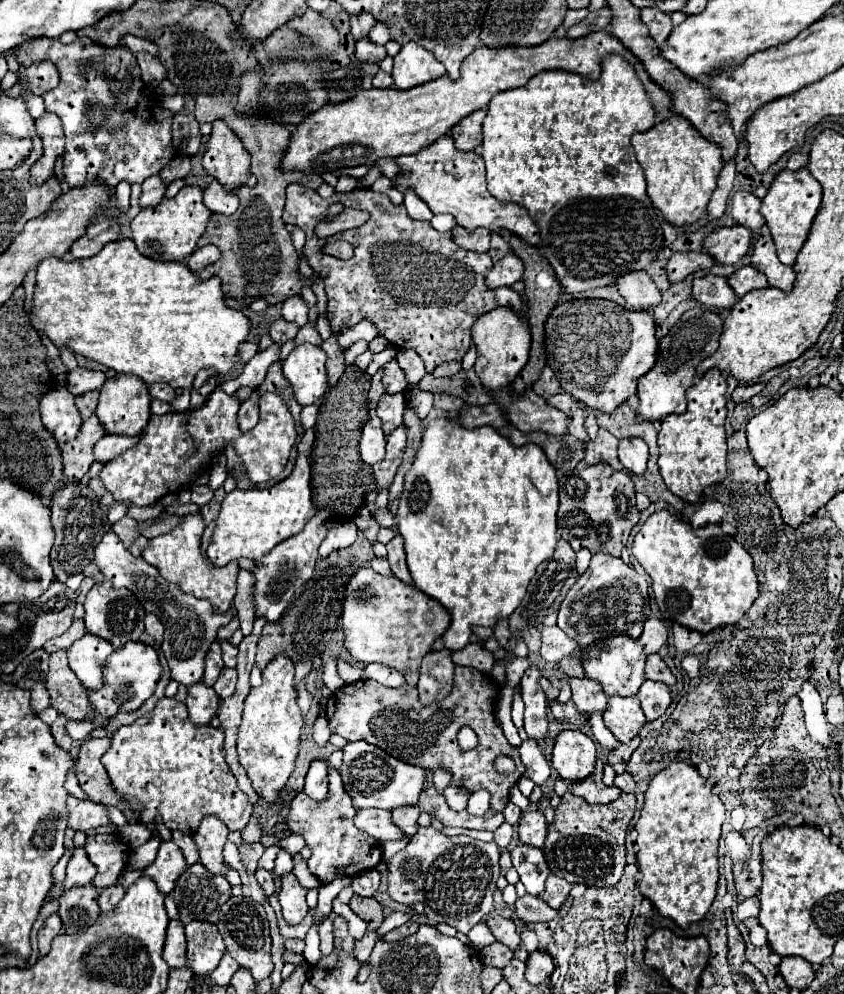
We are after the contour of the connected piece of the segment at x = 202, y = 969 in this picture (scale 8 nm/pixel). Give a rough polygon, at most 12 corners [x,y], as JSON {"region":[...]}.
{"region":[[186,925],[188,967],[210,975],[226,953],[218,927]]}

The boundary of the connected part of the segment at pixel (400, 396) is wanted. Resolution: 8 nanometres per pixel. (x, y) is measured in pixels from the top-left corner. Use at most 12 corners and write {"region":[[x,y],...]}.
{"region":[[384,393],[376,405],[384,435],[402,425],[404,393]]}

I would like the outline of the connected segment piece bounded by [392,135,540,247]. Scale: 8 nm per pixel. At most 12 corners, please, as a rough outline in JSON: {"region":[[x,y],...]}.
{"region":[[450,135],[398,157],[392,185],[472,233],[540,231],[518,203],[486,189],[484,159]]}

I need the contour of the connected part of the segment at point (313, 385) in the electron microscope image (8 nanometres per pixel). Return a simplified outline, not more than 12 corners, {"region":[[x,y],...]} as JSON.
{"region":[[302,343],[282,363],[300,405],[326,393],[326,353]]}

